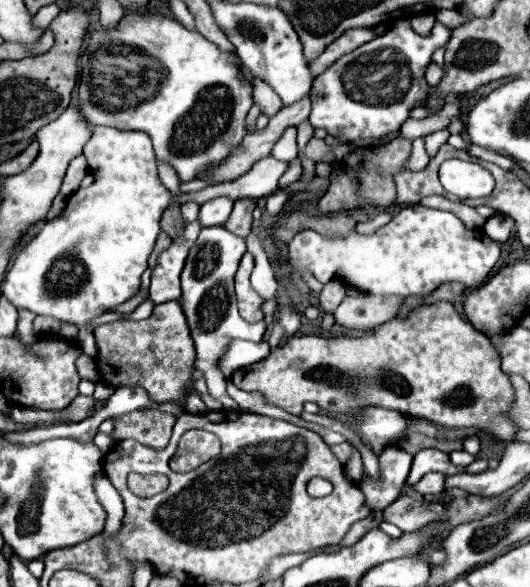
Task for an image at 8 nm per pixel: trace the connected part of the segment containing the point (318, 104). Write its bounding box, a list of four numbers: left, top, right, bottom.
[311,19,451,143]

